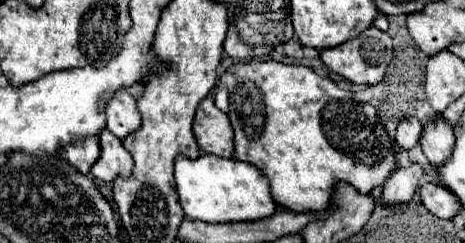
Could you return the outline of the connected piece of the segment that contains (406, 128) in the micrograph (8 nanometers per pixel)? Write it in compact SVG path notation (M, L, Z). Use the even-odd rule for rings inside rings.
M409 116L409 118L403 118L403 120L397 124L395 140L397 140L397 144L399 144L401 148L409 150L409 148L413 148L413 146L419 142L421 132L423 132L423 124L421 124L417 118Z

